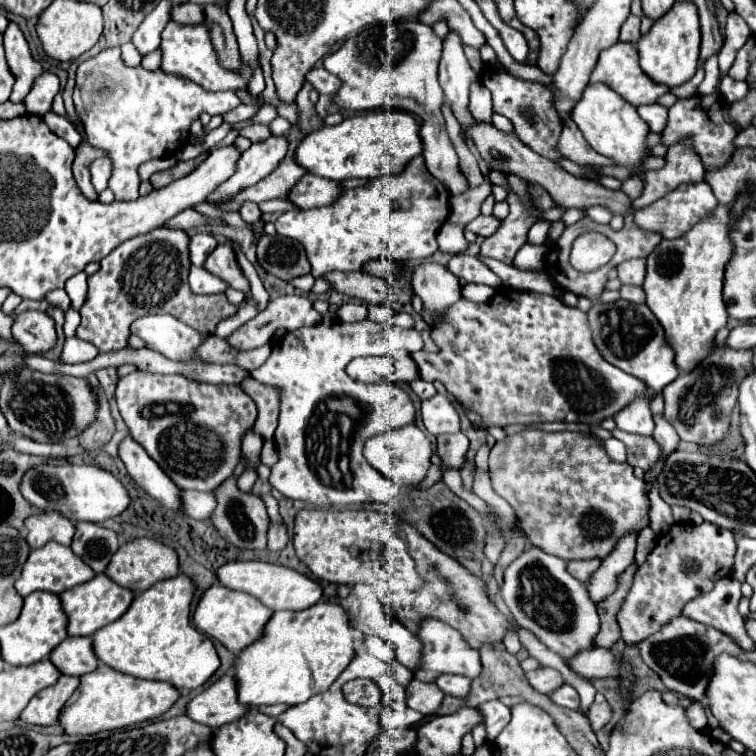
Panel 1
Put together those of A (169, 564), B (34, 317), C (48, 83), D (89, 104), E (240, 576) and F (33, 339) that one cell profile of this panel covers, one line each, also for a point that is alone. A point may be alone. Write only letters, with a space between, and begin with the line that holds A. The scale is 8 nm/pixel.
A
B F
C
D
E

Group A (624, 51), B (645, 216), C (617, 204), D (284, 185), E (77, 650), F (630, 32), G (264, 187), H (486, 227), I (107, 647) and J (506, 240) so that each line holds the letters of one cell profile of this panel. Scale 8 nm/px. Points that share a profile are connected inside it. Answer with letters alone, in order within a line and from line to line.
A
B
C
D G
E
F
H
I
J

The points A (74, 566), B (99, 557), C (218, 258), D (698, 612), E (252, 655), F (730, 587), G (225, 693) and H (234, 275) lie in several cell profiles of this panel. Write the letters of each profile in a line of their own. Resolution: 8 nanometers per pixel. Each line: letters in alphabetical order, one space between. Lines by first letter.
A
B
C H
D F
E
G

